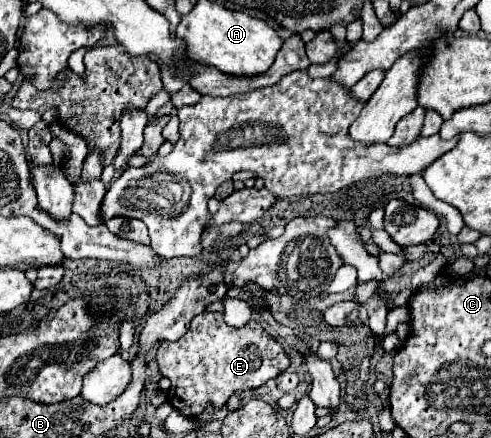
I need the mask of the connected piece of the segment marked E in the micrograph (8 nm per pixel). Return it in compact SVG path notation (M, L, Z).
M221 312L195 316L189 330L177 342L161 342L155 360L159 372L171 380L167 400L189 418L209 410L209 404L213 410L221 408L233 392L259 388L289 366L289 358L281 344L257 322L251 320L241 328L231 328L225 324Z

